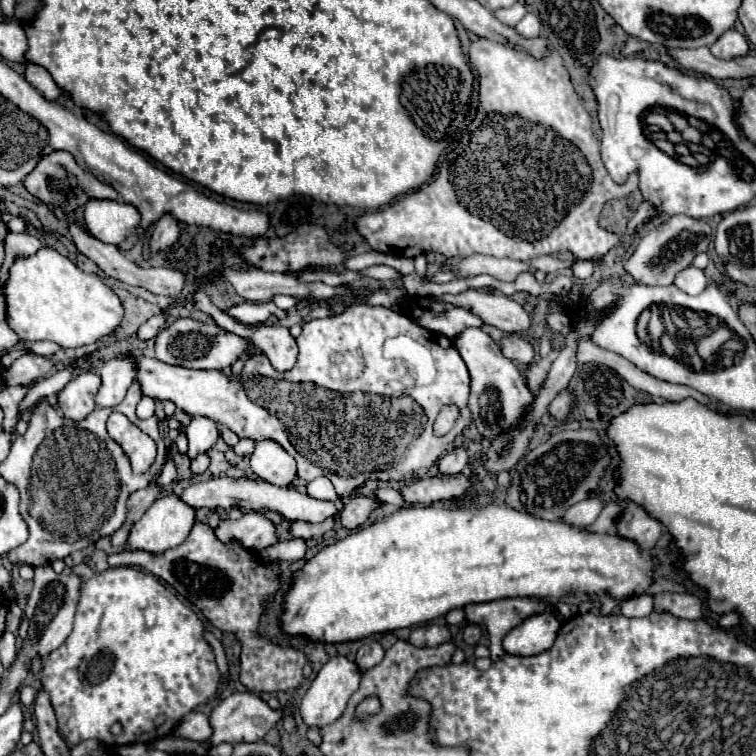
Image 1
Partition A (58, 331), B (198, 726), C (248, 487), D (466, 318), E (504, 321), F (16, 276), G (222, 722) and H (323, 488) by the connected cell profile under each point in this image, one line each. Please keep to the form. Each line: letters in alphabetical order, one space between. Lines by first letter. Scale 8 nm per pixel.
A F
B
C
D
E
G
H

